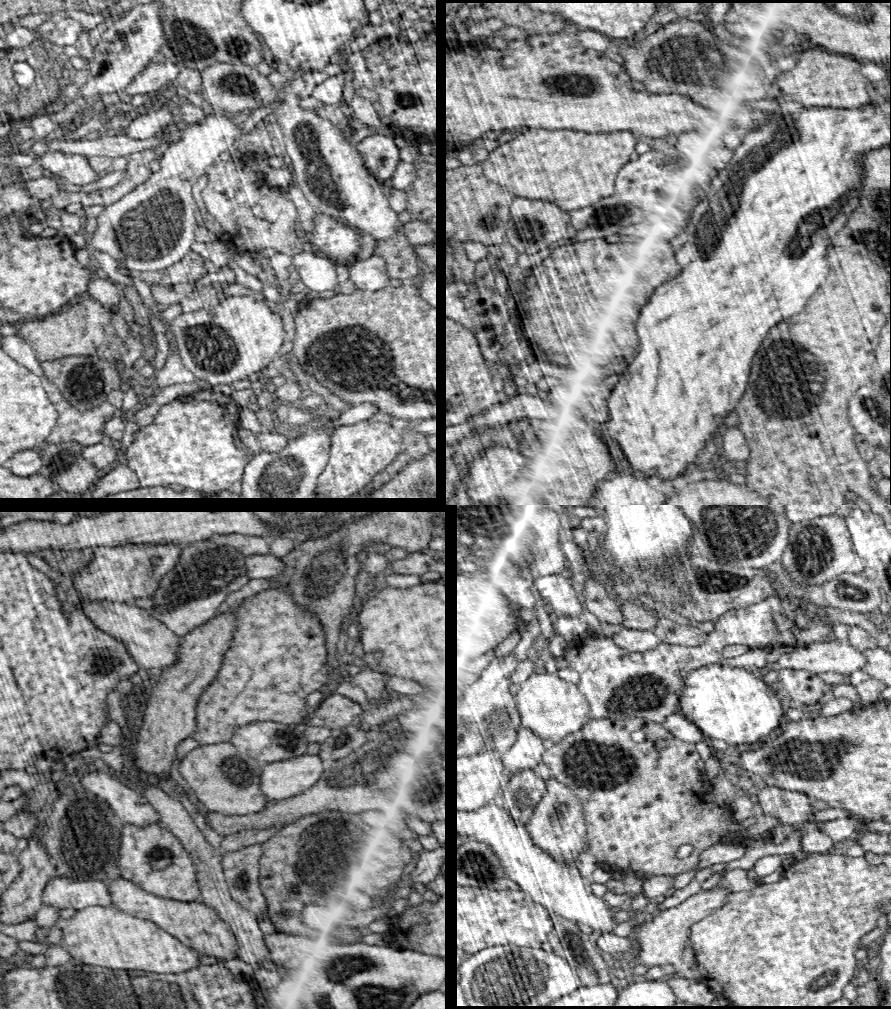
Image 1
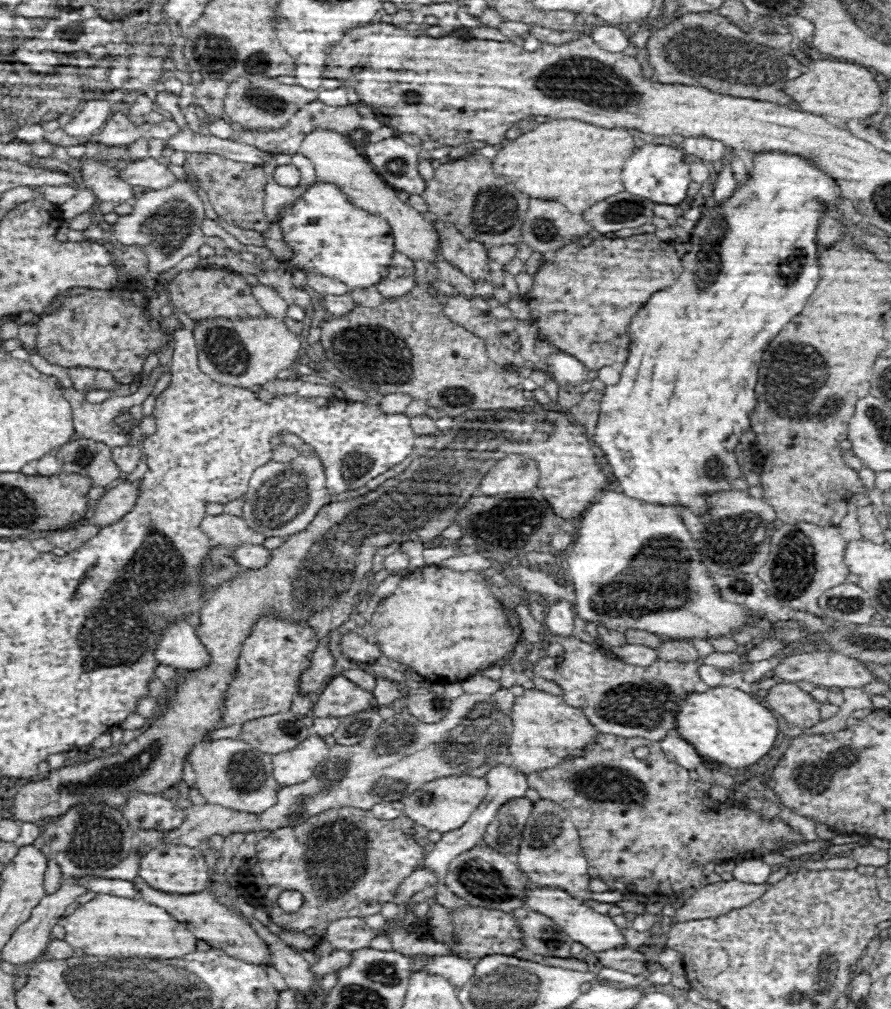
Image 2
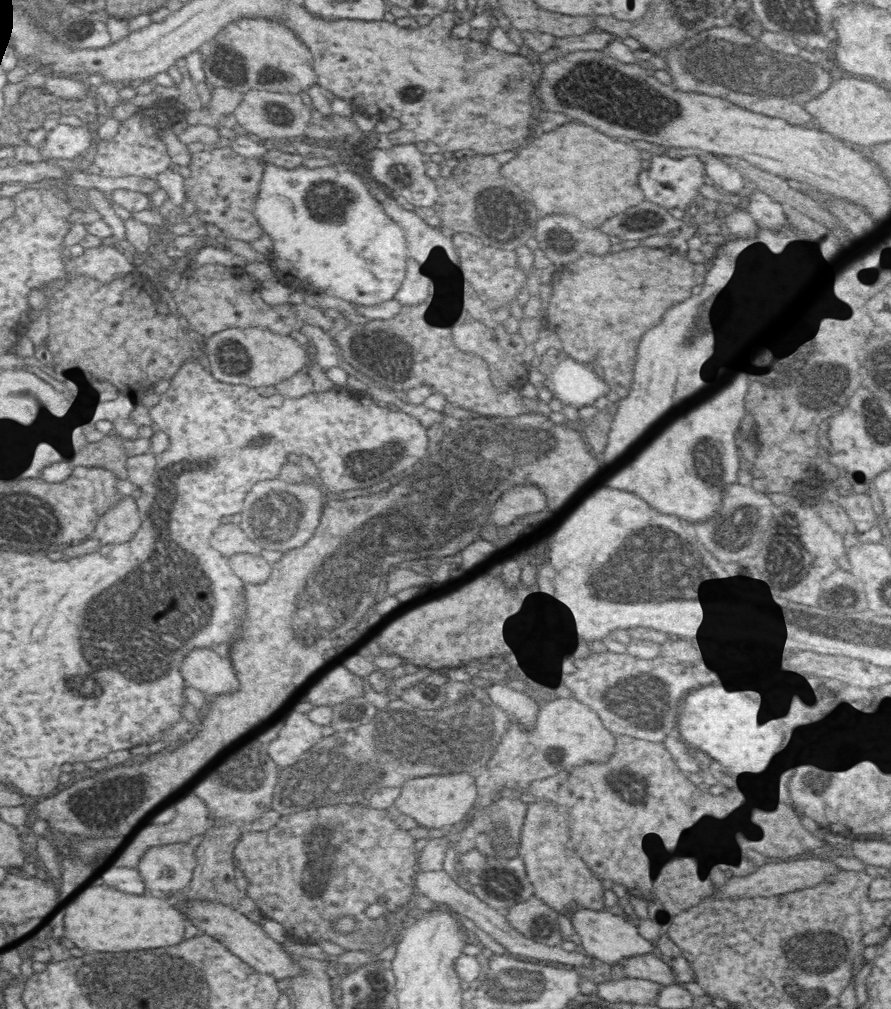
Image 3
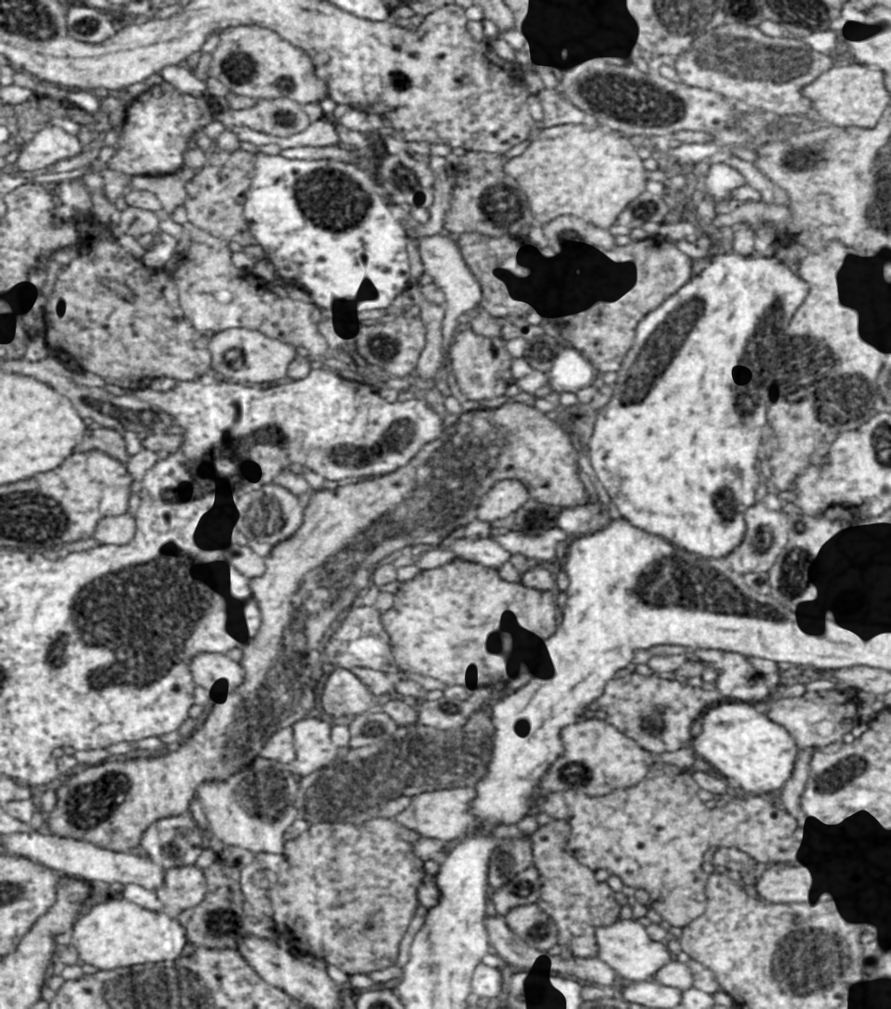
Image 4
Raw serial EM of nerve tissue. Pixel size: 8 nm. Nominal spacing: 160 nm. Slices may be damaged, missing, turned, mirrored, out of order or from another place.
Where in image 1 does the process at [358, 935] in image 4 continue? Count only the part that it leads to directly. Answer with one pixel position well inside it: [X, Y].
[334, 860]

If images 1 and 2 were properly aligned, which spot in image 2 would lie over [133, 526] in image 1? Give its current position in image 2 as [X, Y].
[136, 514]

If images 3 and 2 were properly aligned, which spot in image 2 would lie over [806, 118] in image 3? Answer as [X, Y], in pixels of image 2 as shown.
[794, 102]

